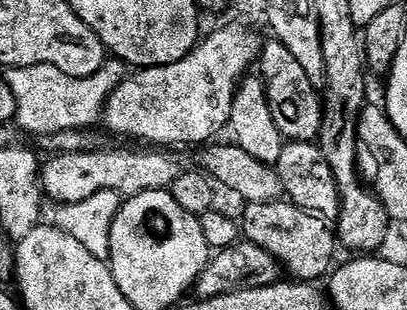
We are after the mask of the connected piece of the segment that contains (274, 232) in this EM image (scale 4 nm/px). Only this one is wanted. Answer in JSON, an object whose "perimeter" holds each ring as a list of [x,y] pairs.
{"perimeter":[[[292,202],[247,203],[242,215],[243,238],[259,248],[266,249],[281,266],[299,282],[317,282],[325,278],[333,268],[334,255],[338,252],[338,240],[329,222],[319,214],[305,211]]]}

